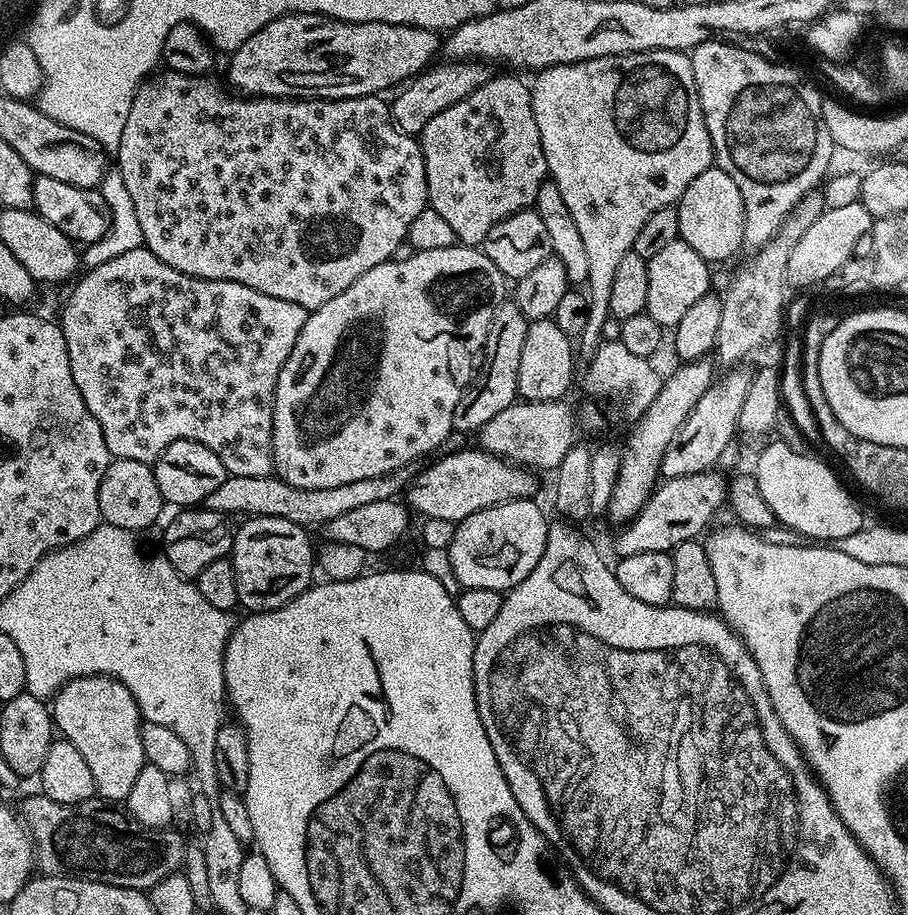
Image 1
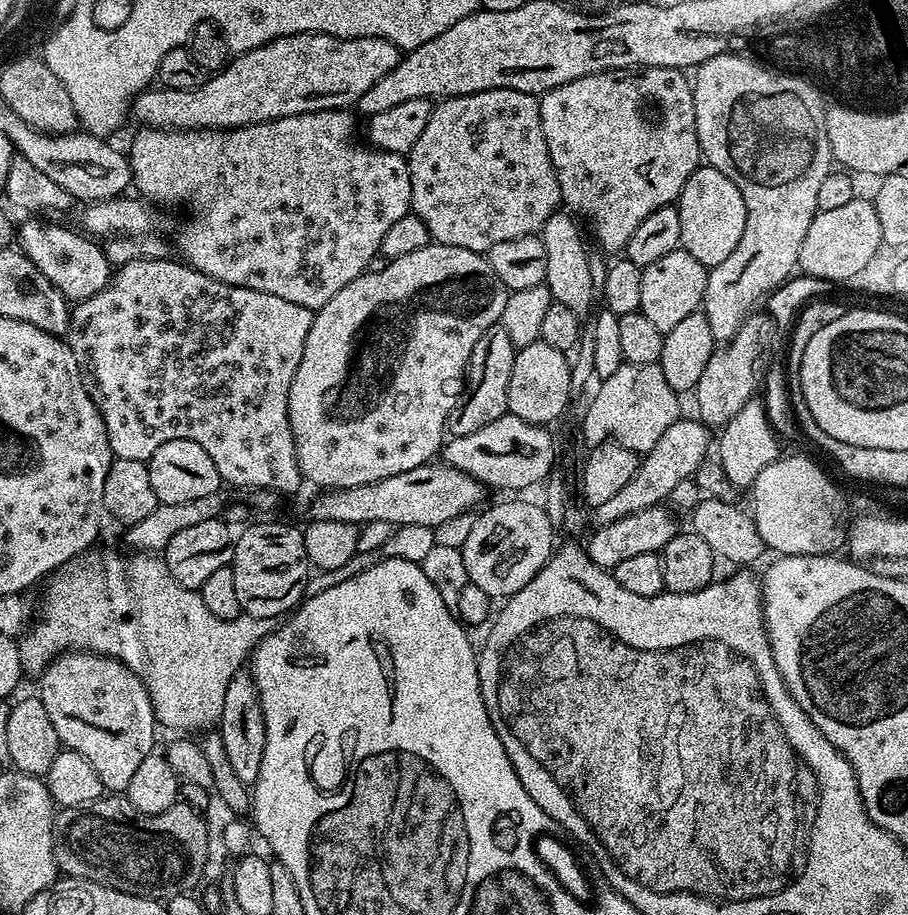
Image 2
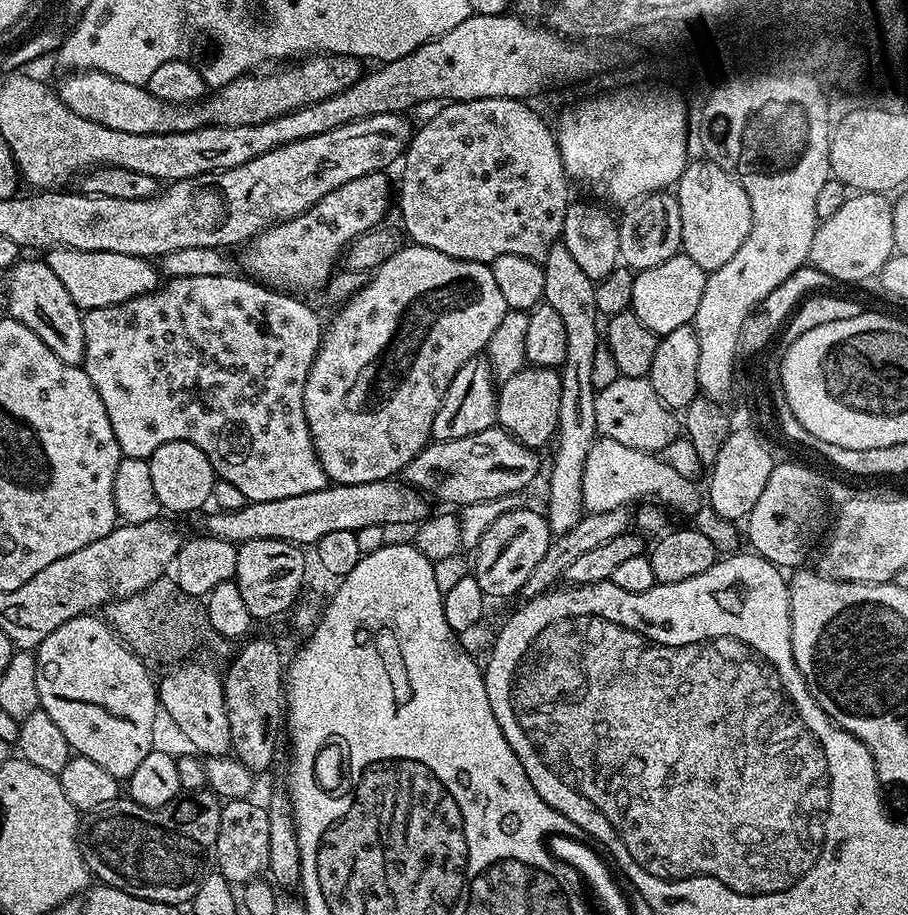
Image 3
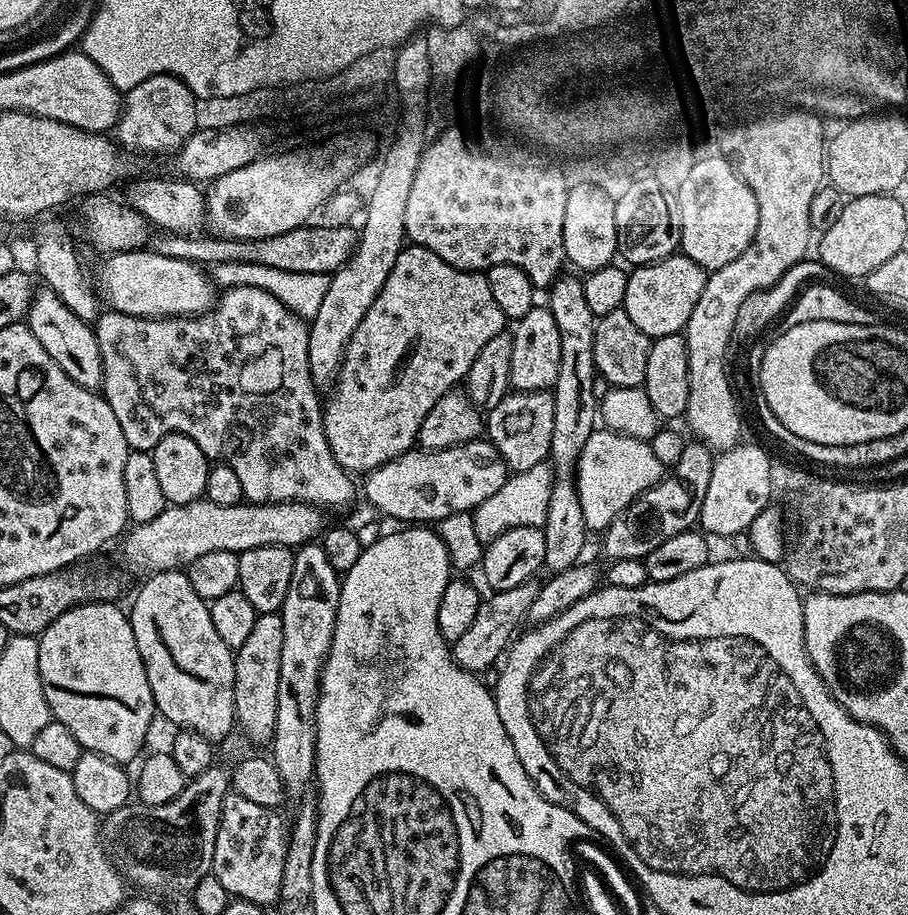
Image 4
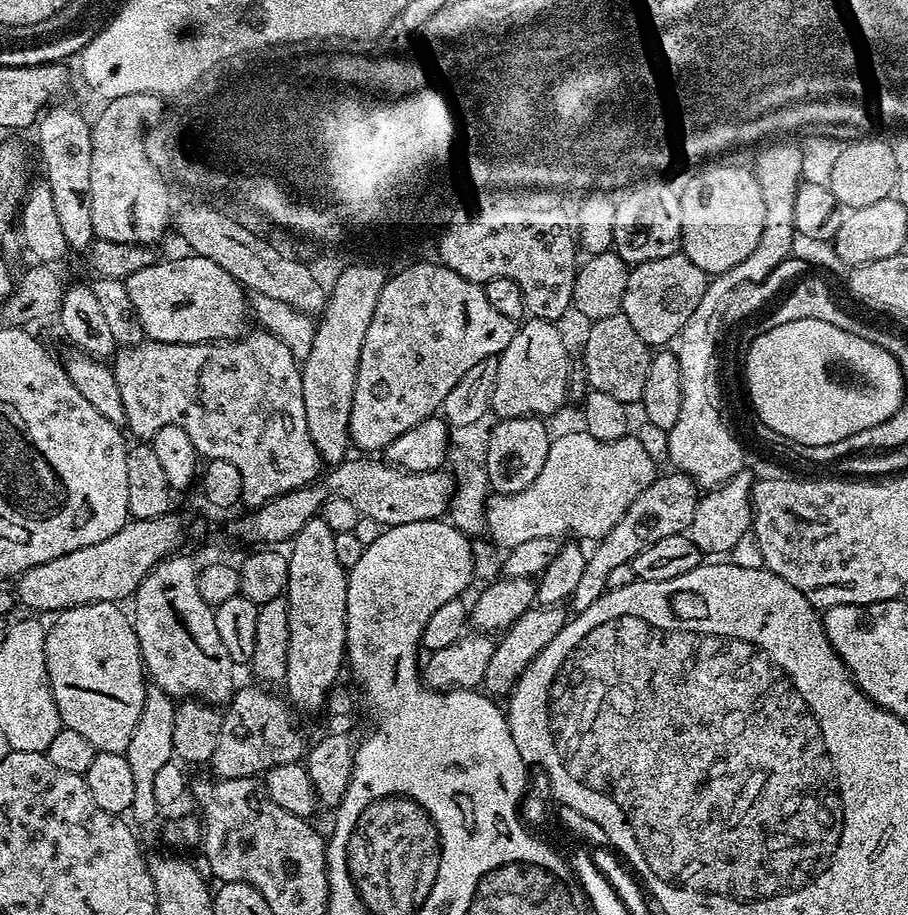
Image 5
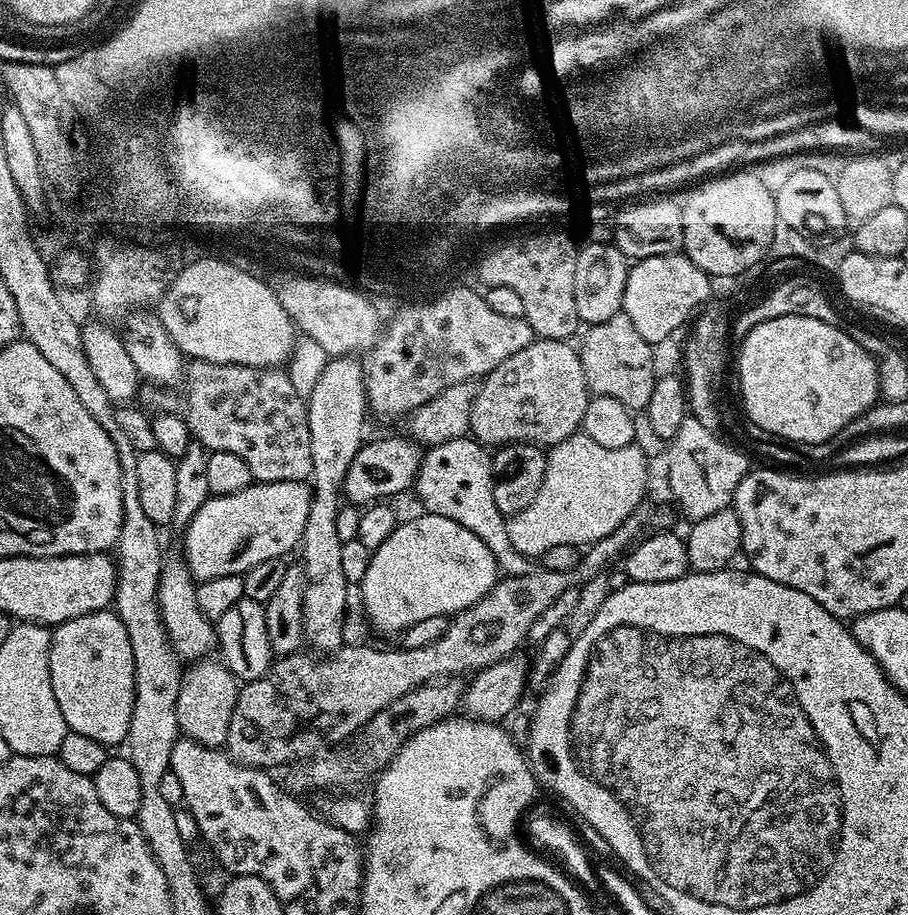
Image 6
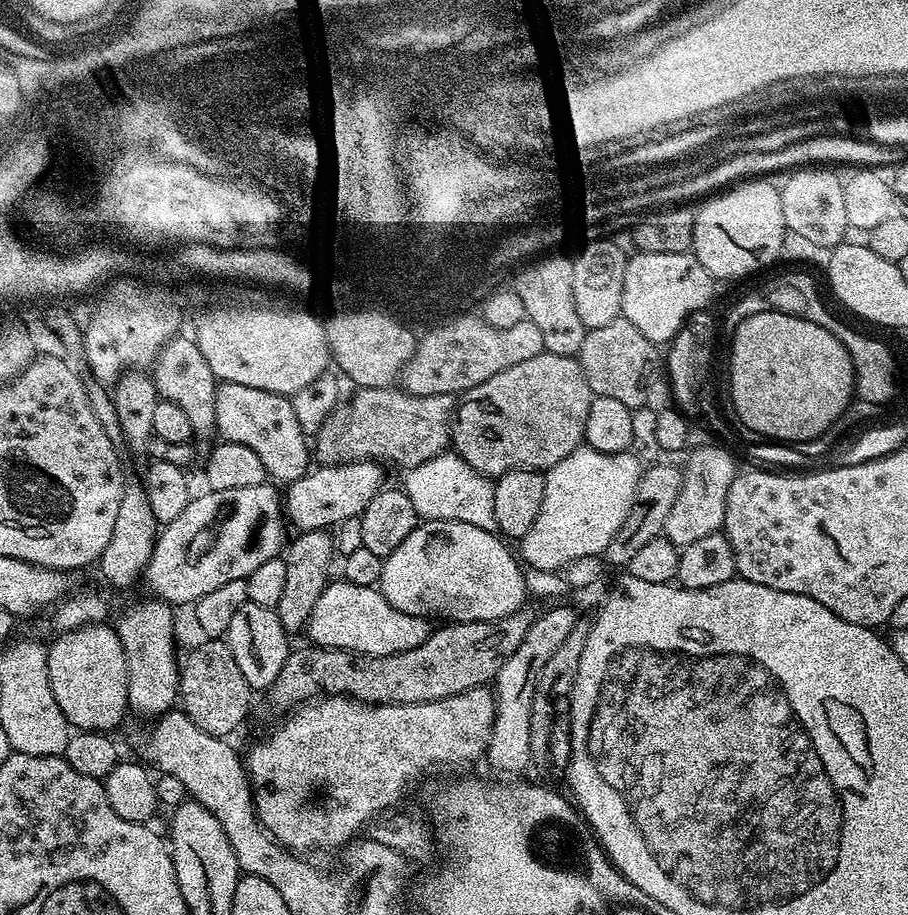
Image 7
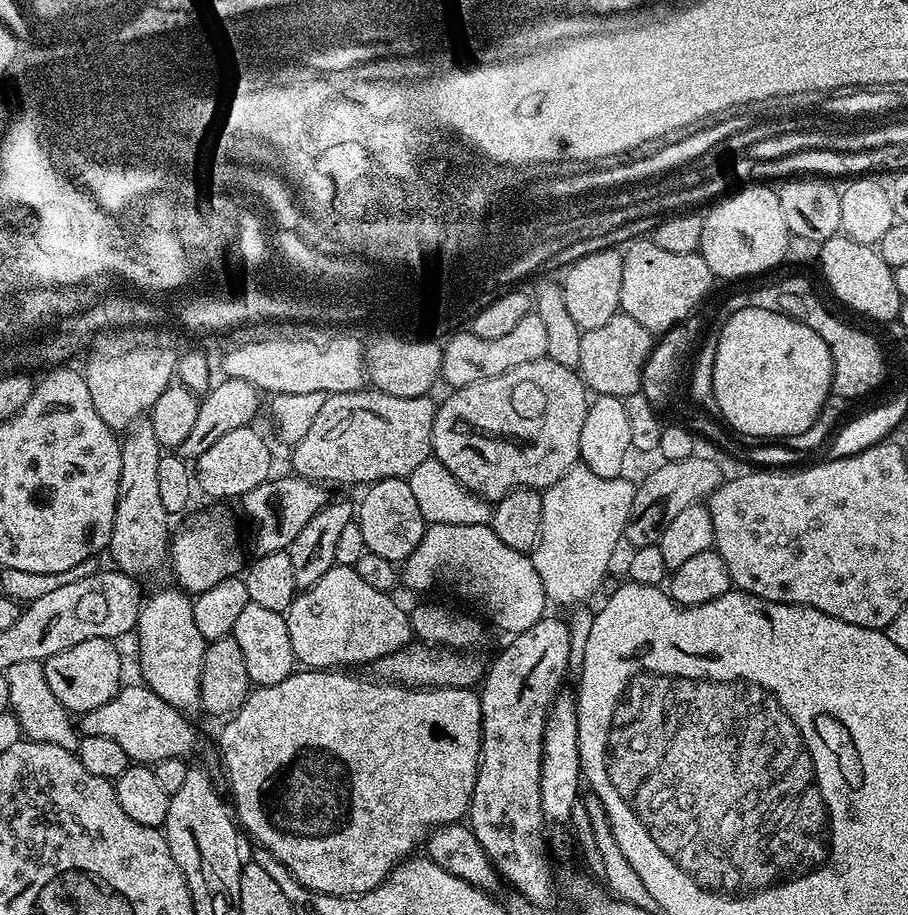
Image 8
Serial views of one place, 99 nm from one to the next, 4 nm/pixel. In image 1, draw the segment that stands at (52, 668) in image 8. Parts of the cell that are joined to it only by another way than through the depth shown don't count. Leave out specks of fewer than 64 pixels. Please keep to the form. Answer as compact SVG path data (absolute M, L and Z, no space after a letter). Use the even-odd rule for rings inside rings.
M75 676L51 697L50 711L52 723L58 729L59 735L69 740L77 748L78 754L86 758L86 766L90 766L90 774L94 774L97 793L108 802L127 801L130 789L138 778L138 770L142 770L146 763L140 733L142 717L134 702L134 694L130 694L130 690L122 682L109 676Z

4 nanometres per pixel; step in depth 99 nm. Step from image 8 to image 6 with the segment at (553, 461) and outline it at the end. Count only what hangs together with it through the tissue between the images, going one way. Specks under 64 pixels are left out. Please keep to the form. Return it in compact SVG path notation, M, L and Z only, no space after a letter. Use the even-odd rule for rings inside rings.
M534 338L530 346L510 354L479 381L468 426L471 435L485 446L551 446L577 435L589 401L579 351L567 340Z

